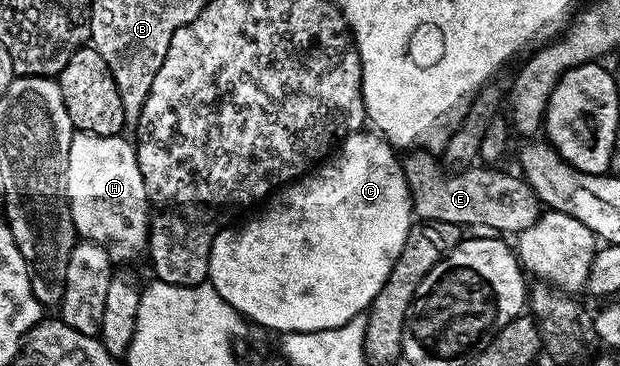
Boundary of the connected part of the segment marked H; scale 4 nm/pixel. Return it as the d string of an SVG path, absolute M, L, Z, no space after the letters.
M76 132L69 143L69 167L67 168L67 202L71 208L71 218L75 232L84 241L101 245L111 256L112 262L135 261L144 256L149 245L151 207L147 203L145 179L137 163L134 144L126 141L126 136L102 137L92 133Z

